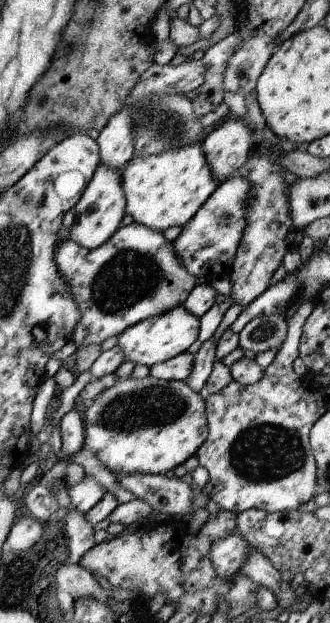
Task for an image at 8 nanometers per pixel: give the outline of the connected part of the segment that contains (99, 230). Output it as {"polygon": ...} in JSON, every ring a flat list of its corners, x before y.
{"polygon":[[100,164,77,200,73,207,75,220,67,229,67,237,86,250,95,250,112,237,112,234,120,227,122,218,126,215,126,198,121,186,121,171]]}

